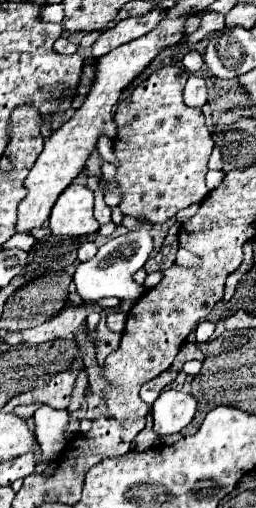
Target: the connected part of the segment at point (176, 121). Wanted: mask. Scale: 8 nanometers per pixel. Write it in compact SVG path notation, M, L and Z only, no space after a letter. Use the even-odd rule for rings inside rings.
M163 66L155 70L145 82L135 86L131 94L117 104L115 110L115 124L117 136L113 138L113 154L117 158L117 174L115 184L121 190L121 212L133 218L145 216L147 220L161 224L169 220L179 210L187 208L189 204L201 202L209 192L205 186L207 174L207 160L213 150L213 136L205 126L205 118L201 110L189 108L183 102L183 88L189 74L179 66Z

